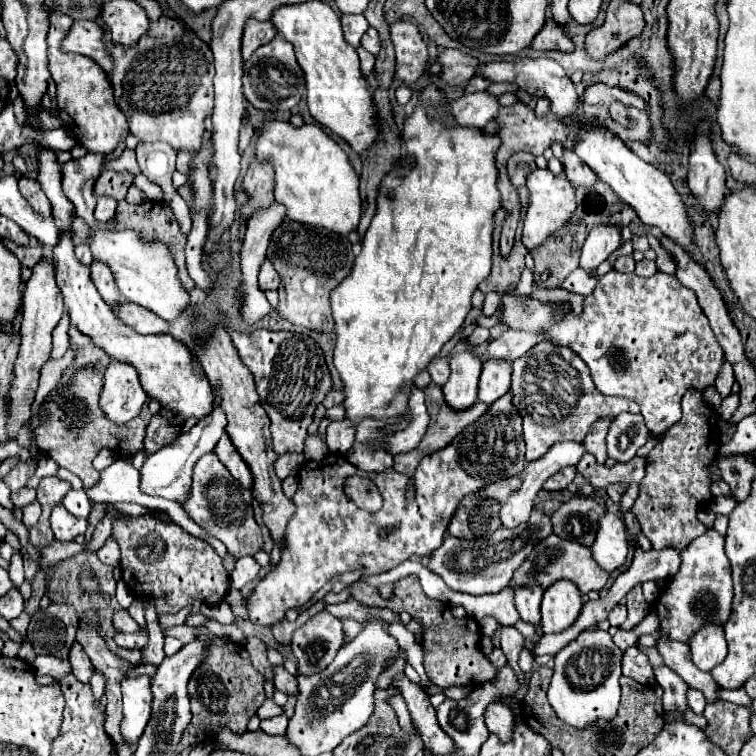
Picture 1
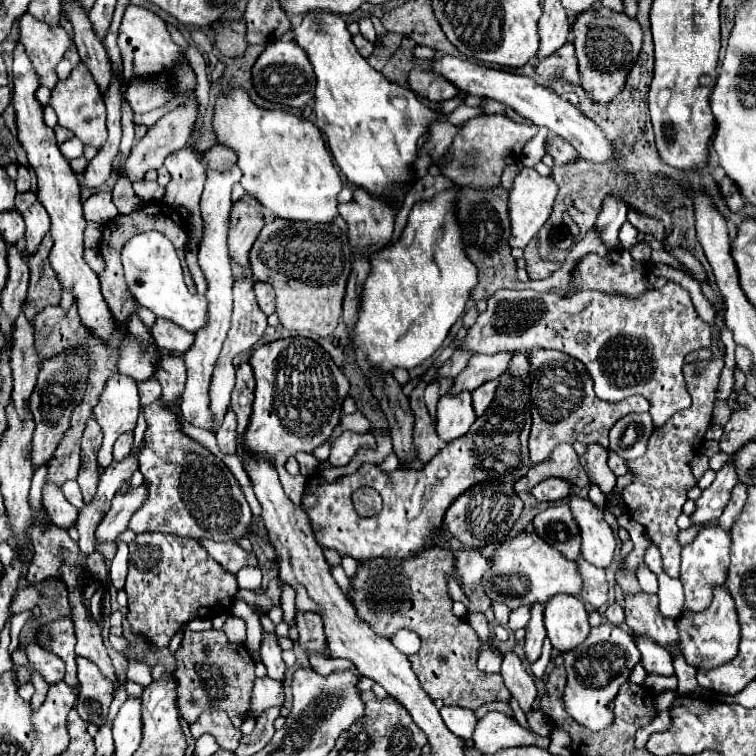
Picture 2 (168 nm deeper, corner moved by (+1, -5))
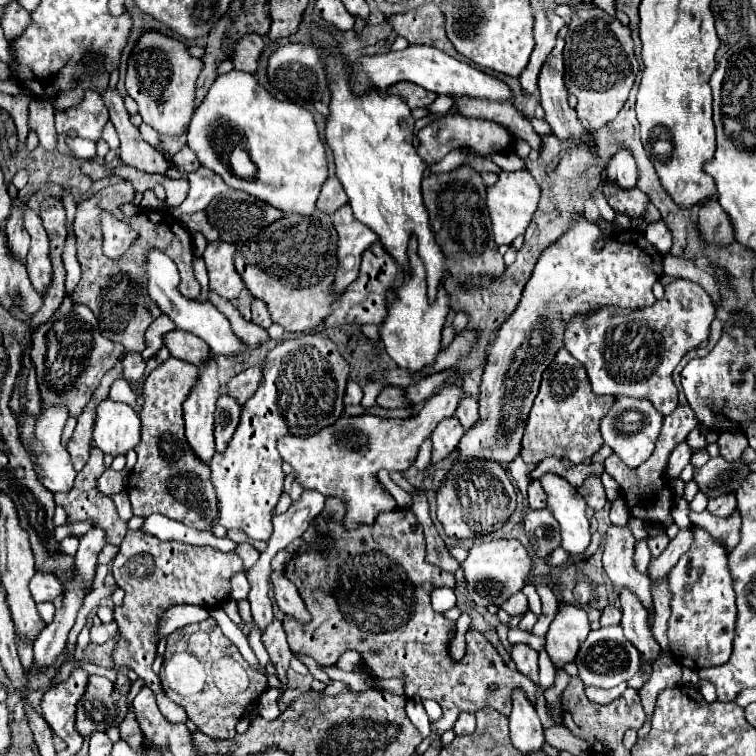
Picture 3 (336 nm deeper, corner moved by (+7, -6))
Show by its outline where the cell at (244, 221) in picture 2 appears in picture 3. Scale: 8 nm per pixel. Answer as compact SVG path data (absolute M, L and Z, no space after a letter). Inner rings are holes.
M216 240L210 242L202 254L210 276L210 290L218 292L226 300L234 300L244 288L240 274L234 270L234 252L236 244Z

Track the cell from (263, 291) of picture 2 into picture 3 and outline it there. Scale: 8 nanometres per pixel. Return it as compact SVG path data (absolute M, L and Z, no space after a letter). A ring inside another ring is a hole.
M258 298L252 302L252 322L262 326L262 328L268 328L272 324L270 314L266 310L266 304L262 300L258 300Z

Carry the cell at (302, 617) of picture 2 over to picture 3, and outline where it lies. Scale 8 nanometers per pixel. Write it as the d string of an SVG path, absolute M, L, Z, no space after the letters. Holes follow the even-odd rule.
M272 572L272 584L274 584L274 600L284 614L296 618L296 622L300 624L310 622L310 612L306 610L306 604L302 602L296 586L282 572Z

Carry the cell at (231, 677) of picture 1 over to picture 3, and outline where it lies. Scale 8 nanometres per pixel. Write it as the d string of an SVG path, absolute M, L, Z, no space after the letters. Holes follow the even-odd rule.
M206 618L198 624L184 626L182 630L176 630L168 636L168 646L166 646L164 664L160 670L160 680L162 680L162 688L164 688L166 696L186 710L188 718L198 726L200 732L204 732L212 738L224 738L224 740L236 736L234 726L240 720L244 708L248 704L256 702L262 696L262 692L268 688L266 676L256 674L246 664L246 660L240 656L236 646L222 634L220 626L216 624L214 618ZM224 656L230 656L236 662L242 662L242 666L246 668L246 672L250 676L250 686L246 688L246 692L236 694L236 696L224 696L218 692L218 688L214 688L214 680L210 676L210 662L216 662Z

